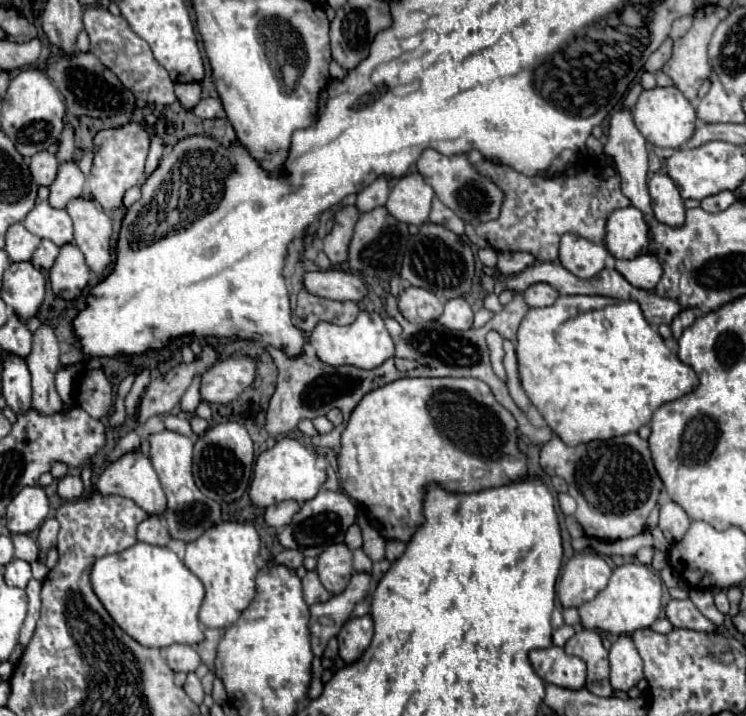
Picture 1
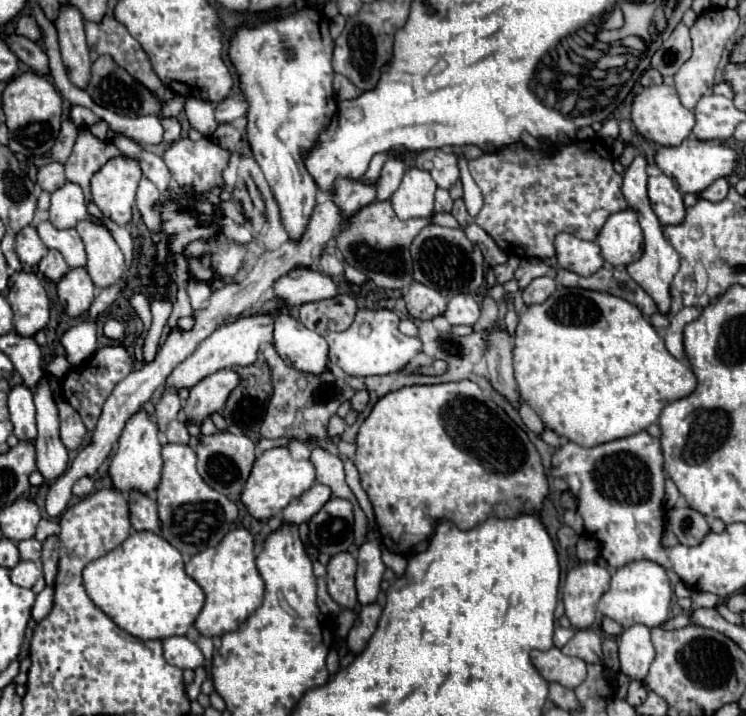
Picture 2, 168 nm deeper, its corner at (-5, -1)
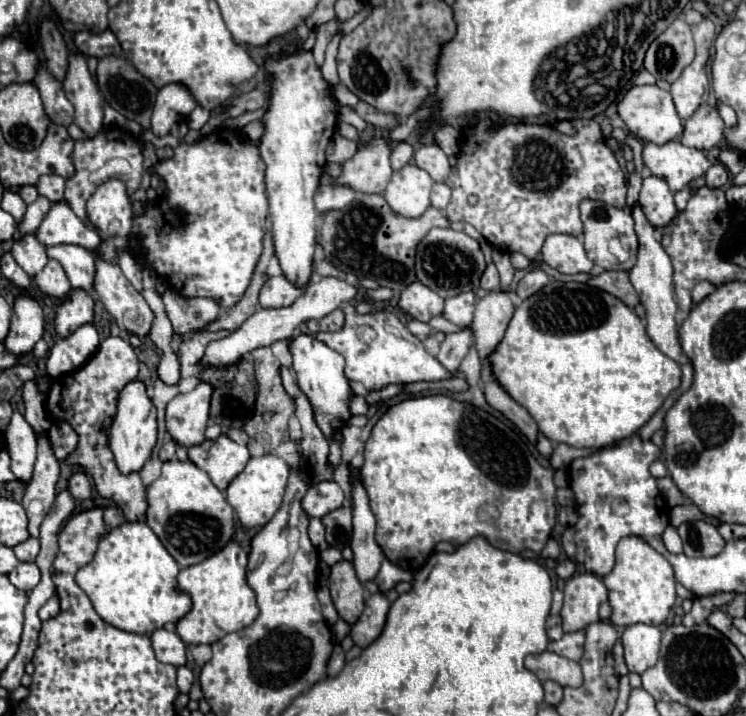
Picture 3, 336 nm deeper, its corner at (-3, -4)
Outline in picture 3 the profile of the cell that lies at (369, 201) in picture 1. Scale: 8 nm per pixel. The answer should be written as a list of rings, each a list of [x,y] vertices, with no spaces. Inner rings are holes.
[[[398,142],[398,144],[394,144],[394,148],[392,148],[392,156],[390,156],[392,170],[400,170],[400,168],[404,168],[404,166],[412,160],[412,154],[414,154],[414,150],[412,150],[410,144],[406,144],[406,142]]]

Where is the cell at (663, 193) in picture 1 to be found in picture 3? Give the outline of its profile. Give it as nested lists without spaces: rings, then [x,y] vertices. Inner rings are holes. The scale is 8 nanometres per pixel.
[[[656,176],[644,178],[638,202],[642,204],[642,210],[648,222],[656,228],[664,228],[678,214],[676,204],[674,204],[674,194],[670,192],[666,180],[656,178]]]

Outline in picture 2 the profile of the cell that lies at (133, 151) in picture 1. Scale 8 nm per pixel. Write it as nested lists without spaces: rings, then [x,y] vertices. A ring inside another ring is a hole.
[[[110,159],[92,177],[92,201],[108,219],[124,227],[132,221],[132,207],[140,179],[142,171],[136,159]]]

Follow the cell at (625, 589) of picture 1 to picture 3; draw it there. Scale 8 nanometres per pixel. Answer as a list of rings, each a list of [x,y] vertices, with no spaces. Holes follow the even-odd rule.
[[[638,536],[620,540],[616,548],[616,566],[604,576],[604,584],[608,588],[608,602],[612,606],[610,622],[614,626],[630,626],[638,622],[660,626],[676,602],[676,580],[670,562]]]

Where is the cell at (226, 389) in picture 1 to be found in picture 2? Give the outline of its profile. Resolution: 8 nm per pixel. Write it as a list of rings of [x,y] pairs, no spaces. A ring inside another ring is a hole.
[[[222,369],[200,383],[196,383],[190,389],[190,397],[186,399],[186,405],[182,407],[182,413],[188,421],[200,425],[206,417],[220,411],[230,395],[230,391],[238,385],[240,377],[232,369]]]

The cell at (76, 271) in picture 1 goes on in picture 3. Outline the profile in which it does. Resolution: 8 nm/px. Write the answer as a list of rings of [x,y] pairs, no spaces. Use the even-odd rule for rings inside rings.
[[[74,288],[60,304],[54,326],[58,336],[64,338],[70,332],[74,332],[74,328],[92,322],[92,318],[94,318],[94,298],[86,290]]]

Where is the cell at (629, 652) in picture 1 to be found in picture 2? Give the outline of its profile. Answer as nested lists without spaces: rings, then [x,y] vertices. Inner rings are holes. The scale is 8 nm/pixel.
[[[632,625],[622,631],[618,639],[620,647],[620,671],[626,673],[630,679],[642,681],[648,673],[650,663],[656,657],[652,639],[650,639],[650,627],[646,625]]]

